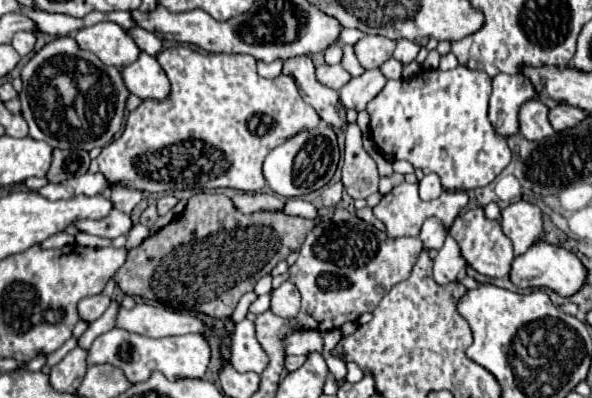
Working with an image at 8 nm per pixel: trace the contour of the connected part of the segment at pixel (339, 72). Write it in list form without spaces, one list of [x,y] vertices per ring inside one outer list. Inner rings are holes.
[[[322,64],[322,66],[316,68],[316,78],[318,78],[318,82],[322,82],[324,86],[334,88],[334,90],[340,90],[352,76],[350,76],[340,64],[336,64],[336,66]]]

